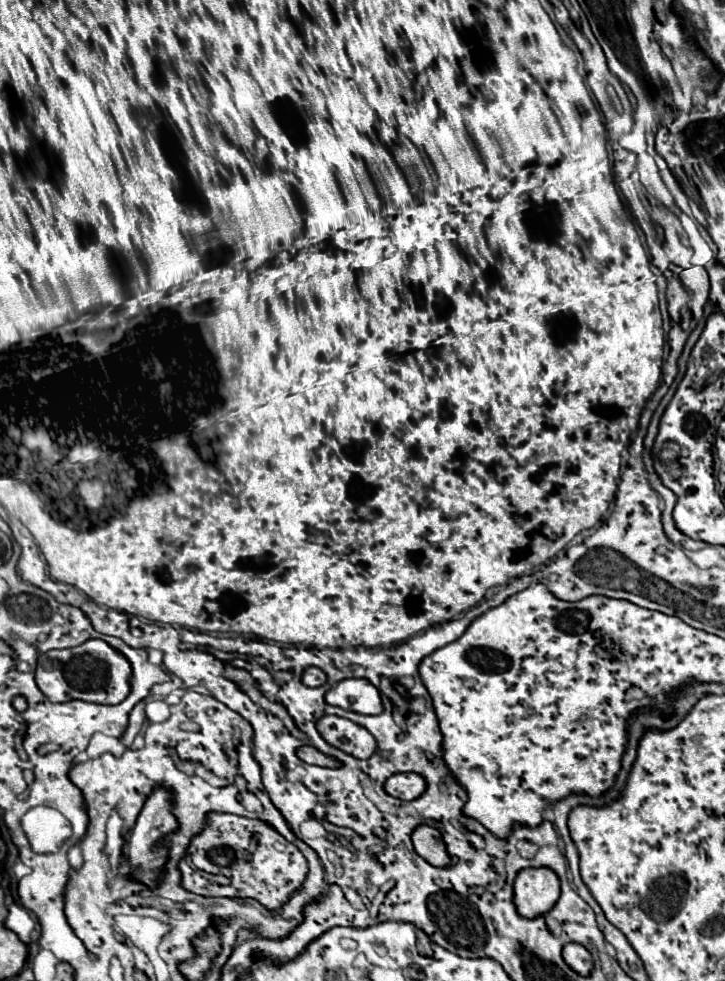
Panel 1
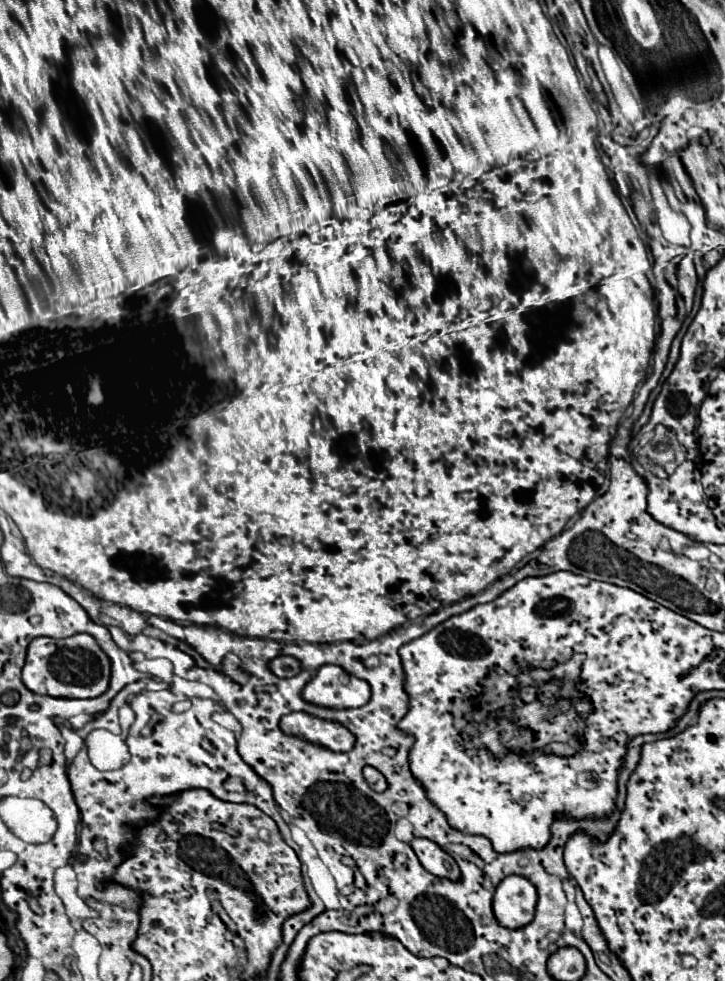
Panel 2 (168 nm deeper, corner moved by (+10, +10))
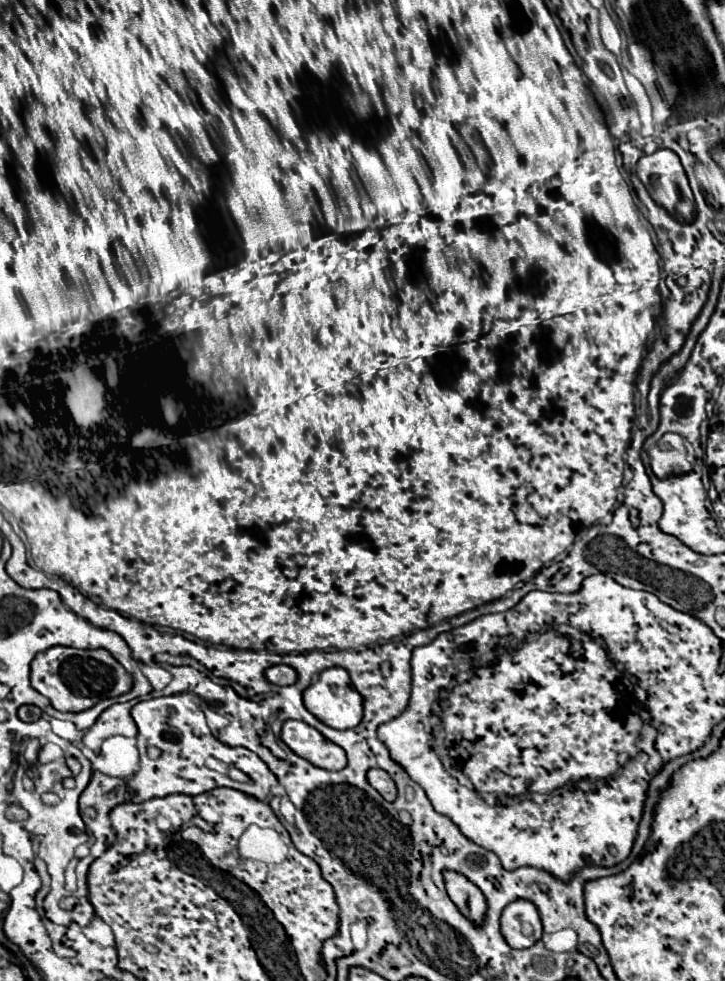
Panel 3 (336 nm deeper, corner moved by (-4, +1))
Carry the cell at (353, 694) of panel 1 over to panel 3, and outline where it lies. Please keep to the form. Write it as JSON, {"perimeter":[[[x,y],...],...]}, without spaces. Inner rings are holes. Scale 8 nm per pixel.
{"perimeter":[[[329,667],[329,669],[321,671],[319,679],[303,691],[303,697],[305,697],[305,707],[321,723],[325,723],[333,729],[351,729],[351,727],[357,727],[363,719],[363,699],[349,683],[347,671],[341,667]]]}

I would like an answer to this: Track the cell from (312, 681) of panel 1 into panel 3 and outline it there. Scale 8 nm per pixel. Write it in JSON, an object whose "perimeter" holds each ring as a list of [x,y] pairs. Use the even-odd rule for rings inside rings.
{"perimeter":[[[273,665],[265,671],[265,677],[267,681],[271,681],[273,685],[291,685],[295,683],[297,679],[297,673],[293,667],[287,667],[287,665]]]}

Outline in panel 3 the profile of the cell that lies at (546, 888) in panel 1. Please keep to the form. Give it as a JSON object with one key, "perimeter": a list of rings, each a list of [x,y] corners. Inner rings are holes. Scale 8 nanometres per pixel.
{"perimeter":[[[523,899],[509,903],[501,915],[501,933],[513,949],[527,949],[535,945],[543,935],[543,925],[535,905]]]}

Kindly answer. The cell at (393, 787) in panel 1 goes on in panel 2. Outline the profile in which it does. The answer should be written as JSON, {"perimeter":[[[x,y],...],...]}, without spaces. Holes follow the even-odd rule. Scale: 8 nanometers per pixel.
{"perimeter":[[[365,766],[365,768],[363,768],[363,776],[365,776],[367,784],[369,784],[375,792],[383,792],[383,790],[389,786],[387,780],[385,780],[385,776],[383,776],[377,768],[373,768],[373,766]]]}

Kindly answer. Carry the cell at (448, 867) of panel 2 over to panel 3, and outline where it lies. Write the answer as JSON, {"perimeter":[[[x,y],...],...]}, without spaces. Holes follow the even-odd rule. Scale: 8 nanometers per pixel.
{"perimeter":[[[445,871],[445,879],[447,879],[447,883],[445,883],[447,893],[449,893],[451,901],[457,905],[457,909],[467,919],[481,925],[485,919],[485,913],[487,913],[487,903],[485,903],[485,895],[479,891],[479,887],[475,887],[467,879],[463,879],[463,875],[455,875],[453,871]]]}

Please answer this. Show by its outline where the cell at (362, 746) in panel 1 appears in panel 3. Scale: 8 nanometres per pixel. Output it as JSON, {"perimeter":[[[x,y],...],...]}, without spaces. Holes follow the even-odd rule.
{"perimeter":[[[295,719],[285,721],[281,729],[281,739],[293,753],[307,759],[315,767],[327,771],[339,771],[347,765],[345,751],[339,745],[323,739],[323,735],[317,729],[313,729],[303,721]]]}

